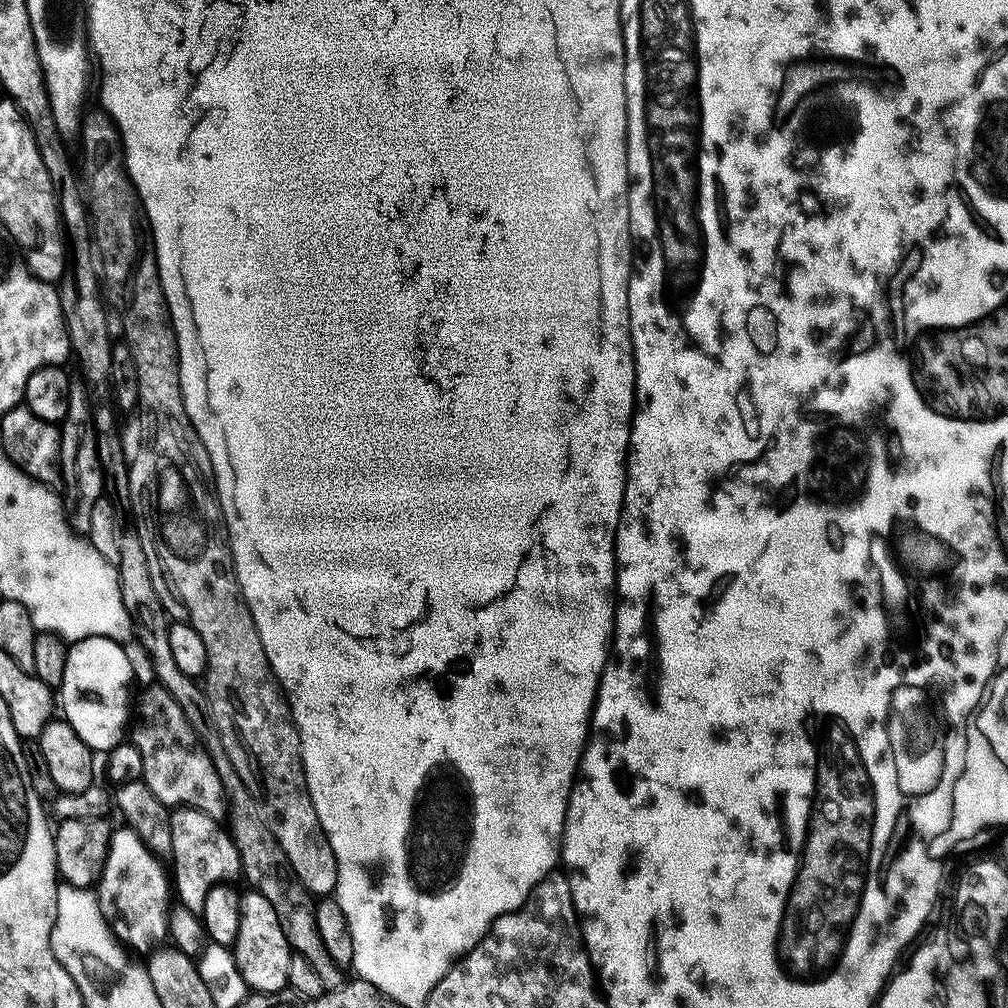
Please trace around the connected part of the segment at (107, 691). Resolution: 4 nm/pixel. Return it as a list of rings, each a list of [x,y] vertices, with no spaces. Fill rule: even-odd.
[[[91,636],[73,641],[69,645],[63,682],[58,689],[58,700],[59,703],[60,700],[62,702],[63,719],[78,734],[78,738],[81,738],[82,742],[85,742],[93,752],[106,754],[123,741],[132,710],[130,686],[134,684],[133,677],[133,670],[130,668],[125,647],[119,641],[101,636]]]

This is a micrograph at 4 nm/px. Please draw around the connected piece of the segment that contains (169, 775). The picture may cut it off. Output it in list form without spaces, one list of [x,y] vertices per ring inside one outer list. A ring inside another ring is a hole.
[[[148,686],[143,689],[144,693],[134,704],[134,719],[130,724],[130,743],[142,754],[142,777],[144,784],[150,786],[154,798],[167,804],[169,809],[175,810],[181,806],[197,808],[210,818],[223,821],[228,814],[228,800],[224,796],[224,783],[218,778],[218,770],[212,761],[212,754],[204,747],[201,737],[196,729],[192,728],[183,707],[161,686]]]

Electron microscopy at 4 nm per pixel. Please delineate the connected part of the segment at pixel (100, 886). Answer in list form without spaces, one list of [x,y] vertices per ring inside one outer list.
[[[120,826],[117,832],[115,829],[109,835],[106,862],[94,891],[102,906],[102,914],[111,922],[112,933],[133,953],[151,953],[157,947],[155,944],[169,935],[168,899],[171,901],[174,896],[169,869],[165,861],[155,856],[132,828]]]

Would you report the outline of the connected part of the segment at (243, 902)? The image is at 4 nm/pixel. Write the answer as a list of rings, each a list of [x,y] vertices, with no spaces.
[[[248,890],[240,897],[240,908],[238,934],[231,950],[242,978],[252,992],[285,991],[288,988],[290,958],[294,953],[286,934],[282,934],[282,926],[278,926],[278,914],[274,914],[274,906],[270,906],[260,892]]]

